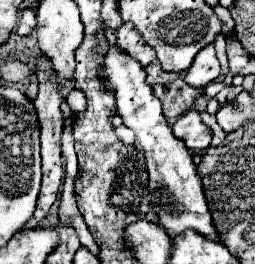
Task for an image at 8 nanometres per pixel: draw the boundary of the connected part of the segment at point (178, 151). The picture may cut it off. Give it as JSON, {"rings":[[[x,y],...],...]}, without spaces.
{"rings":[[[109,44],[103,56],[103,68],[99,72],[101,80],[105,80],[105,88],[115,94],[117,114],[123,118],[123,124],[135,132],[135,144],[143,150],[149,172],[149,196],[151,208],[157,214],[161,226],[169,236],[177,236],[187,228],[197,230],[209,240],[217,240],[217,232],[213,232],[213,222],[209,216],[209,208],[205,204],[201,178],[197,176],[195,164],[191,160],[189,150],[181,140],[177,140],[161,112],[161,100],[153,94],[151,86],[145,82],[145,68],[123,52],[117,44]]]}

